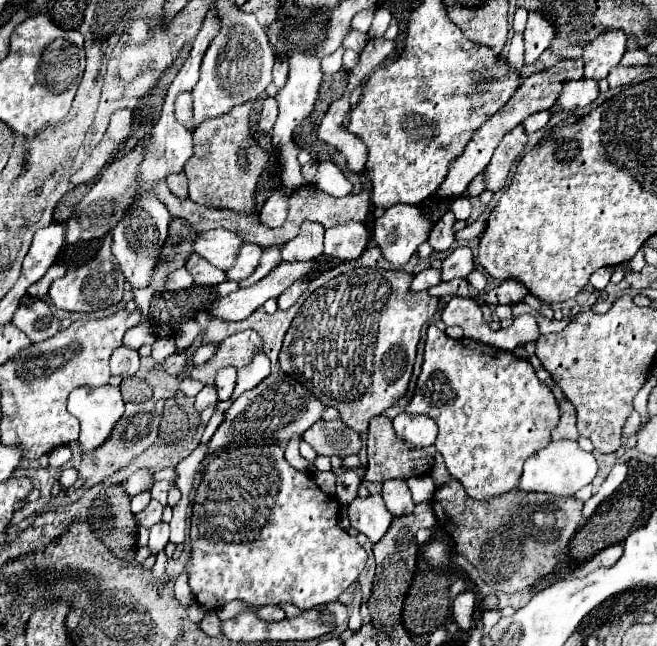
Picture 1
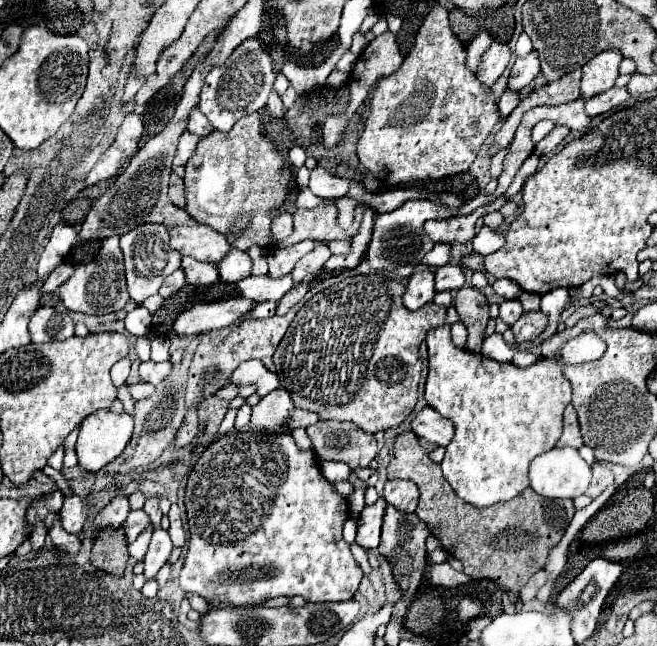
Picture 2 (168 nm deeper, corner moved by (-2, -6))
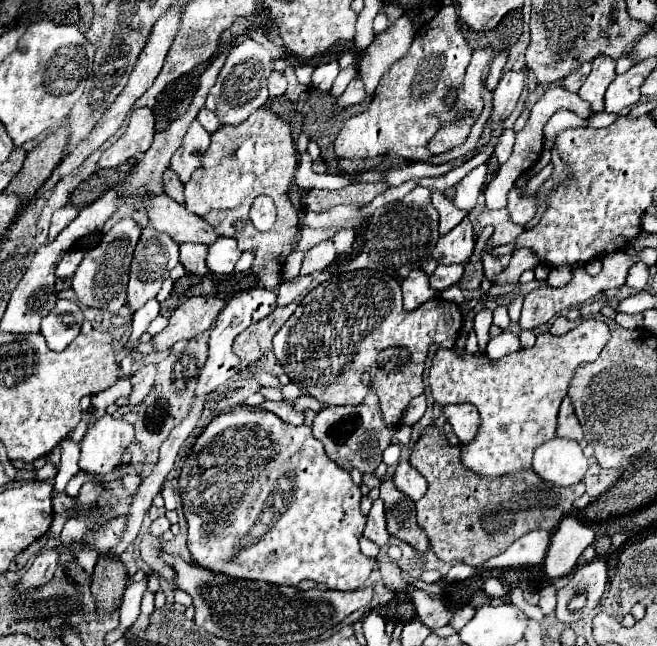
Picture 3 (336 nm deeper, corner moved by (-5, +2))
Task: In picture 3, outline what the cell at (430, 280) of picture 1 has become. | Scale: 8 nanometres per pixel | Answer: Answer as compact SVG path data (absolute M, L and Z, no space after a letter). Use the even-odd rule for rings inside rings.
M413 270L409 272L407 278L401 280L401 290L403 290L403 302L405 308L411 312L425 304L427 300L433 300L437 292L429 288L429 276L423 270Z

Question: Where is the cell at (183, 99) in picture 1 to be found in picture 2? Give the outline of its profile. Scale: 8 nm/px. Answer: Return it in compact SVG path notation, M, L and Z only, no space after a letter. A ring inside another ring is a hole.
M194 108L192 112L190 112L190 116L188 116L188 132L192 132L192 134L196 134L196 136L206 136L206 134L210 134L214 128L210 126L210 122L206 120L206 116L198 110L198 108Z

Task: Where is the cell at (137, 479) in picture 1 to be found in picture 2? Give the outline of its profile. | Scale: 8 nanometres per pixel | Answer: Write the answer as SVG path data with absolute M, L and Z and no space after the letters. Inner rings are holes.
M116 496L104 510L100 510L96 514L96 520L94 520L96 532L104 526L112 526L112 528L122 526L124 520L128 518L128 514L130 514L130 498L128 496Z

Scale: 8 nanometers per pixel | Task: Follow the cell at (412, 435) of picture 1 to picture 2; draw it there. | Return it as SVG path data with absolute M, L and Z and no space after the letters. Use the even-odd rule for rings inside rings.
M430 406L422 408L410 426L420 440L426 440L434 446L446 446L452 436L450 424L446 424L446 420L442 420L442 416L438 416L438 412L434 412Z

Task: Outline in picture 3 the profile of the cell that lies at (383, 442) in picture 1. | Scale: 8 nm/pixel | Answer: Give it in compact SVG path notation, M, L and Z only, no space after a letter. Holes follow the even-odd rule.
M429 426L423 430L423 434L409 458L409 462L413 462L413 466L425 476L425 480L429 484L423 500L417 502L417 508L419 508L417 522L427 532L429 544L431 544L433 552L437 554L437 558L441 558L445 562L459 560L459 562L465 562L465 564L477 568L483 562L487 562L489 558L505 552L517 538L521 538L523 534L527 534L531 530L539 530L539 528L549 530L549 532L555 530L557 524L561 522L561 518L573 508L575 498L585 494L583 482L569 486L569 488L555 486L555 484L551 486L549 482L541 480L533 470L515 472L515 474L501 476L501 478L481 478L461 464L459 454L461 454L461 446L451 446L443 428Z

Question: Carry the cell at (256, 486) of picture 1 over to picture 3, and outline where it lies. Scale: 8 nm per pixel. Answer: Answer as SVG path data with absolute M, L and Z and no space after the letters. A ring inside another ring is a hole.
M235 408L231 412L215 416L203 434L195 440L191 454L187 456L181 474L179 474L179 494L181 494L181 504L183 504L183 514L187 518L187 544L191 550L191 556L197 564L203 568L209 568L213 572L221 572L227 576L237 576L245 580L263 580L271 584L287 584L287 586L297 586L301 580L315 580L319 584L327 584L331 590L357 590L363 586L363 582L369 578L373 568L377 568L377 560L371 560L361 554L359 550L359 538L365 528L365 514L361 512L361 490L359 486L351 480L351 474L345 472L343 468L337 468L333 460L327 458L325 448L315 440L311 434L311 428L301 424L301 426L291 426L277 418L273 412L267 412L263 408Z

